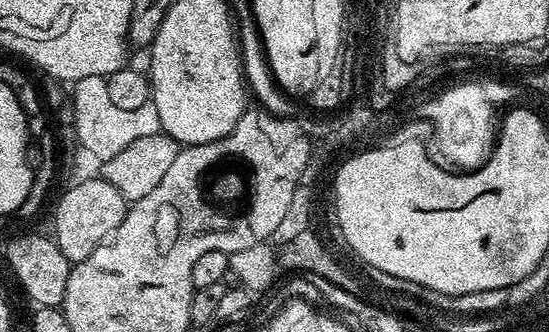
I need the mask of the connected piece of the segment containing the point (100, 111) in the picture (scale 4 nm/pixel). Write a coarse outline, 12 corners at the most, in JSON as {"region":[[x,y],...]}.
{"region":[[106,79],[75,81],[79,147],[102,161],[161,131],[158,110],[114,106]]}

